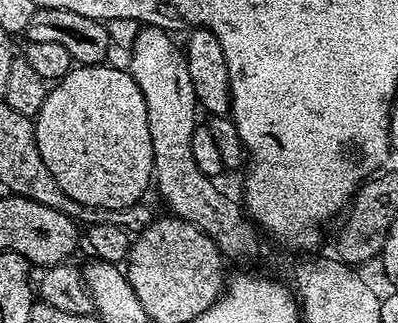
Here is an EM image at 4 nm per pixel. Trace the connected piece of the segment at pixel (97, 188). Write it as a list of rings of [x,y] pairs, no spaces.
[[[111,63],[72,67],[60,81],[50,86],[33,124],[37,151],[41,151],[45,167],[49,167],[61,191],[77,203],[90,208],[125,210],[142,202],[143,192],[152,188],[155,164],[147,108],[137,83],[126,68],[114,69]]]

